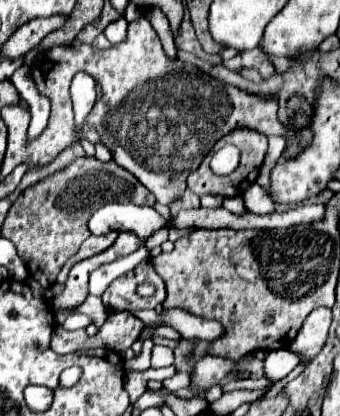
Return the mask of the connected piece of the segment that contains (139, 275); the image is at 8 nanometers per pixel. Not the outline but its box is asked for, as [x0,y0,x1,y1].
[102,260,166,310]

